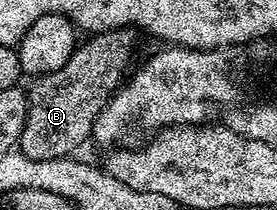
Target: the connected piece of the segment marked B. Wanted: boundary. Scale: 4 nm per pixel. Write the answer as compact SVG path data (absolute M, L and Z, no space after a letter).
M131 28L87 36L60 71L33 78L34 86L28 89L24 131L17 143L21 153L28 159L60 159L77 154L77 149L91 140L94 121L123 82L138 37Z

